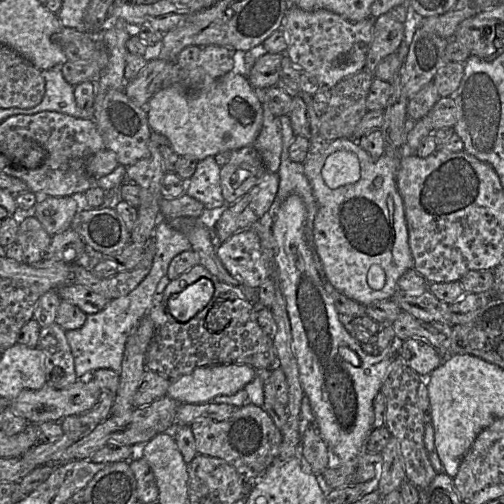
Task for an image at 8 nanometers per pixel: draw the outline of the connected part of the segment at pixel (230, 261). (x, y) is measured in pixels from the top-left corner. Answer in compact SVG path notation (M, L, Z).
M251 228L237 231L218 244L216 255L229 274L246 286L258 288L269 278L259 237Z

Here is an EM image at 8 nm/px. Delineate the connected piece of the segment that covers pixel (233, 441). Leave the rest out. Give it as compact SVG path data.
M243 405L236 408L224 421L195 420L190 428L198 454L225 460L236 469L246 483L252 483L253 480L257 483L267 468L277 461L282 434L262 407Z

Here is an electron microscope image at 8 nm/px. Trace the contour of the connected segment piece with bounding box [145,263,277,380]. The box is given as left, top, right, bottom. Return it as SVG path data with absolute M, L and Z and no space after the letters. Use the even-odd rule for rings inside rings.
M198 263L170 280L163 291L162 305L159 305L159 296L152 299L154 335L146 350L146 369L174 380L191 373L195 368L215 364L245 364L255 370L274 368L277 364L276 350L272 338L263 332L257 322L257 307L257 304L246 300L238 289L220 282ZM200 278L207 278L213 283L211 300L187 322L175 320L167 310L170 296L179 293Z

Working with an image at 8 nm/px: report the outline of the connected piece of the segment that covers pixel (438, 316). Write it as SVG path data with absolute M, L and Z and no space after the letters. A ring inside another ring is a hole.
M429 290L420 294L397 292L393 298L402 311L426 323L439 322L450 328L450 305L440 301Z

